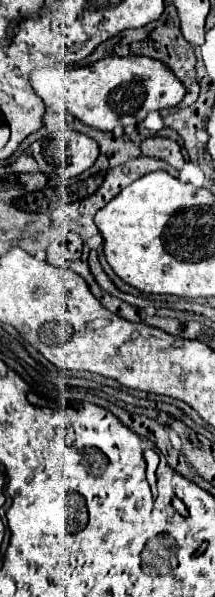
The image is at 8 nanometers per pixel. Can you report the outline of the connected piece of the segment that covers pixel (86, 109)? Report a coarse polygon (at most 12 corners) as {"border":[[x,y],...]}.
{"border":[[109,56],[45,66],[31,86],[53,112],[101,132],[185,96],[167,64]]}

